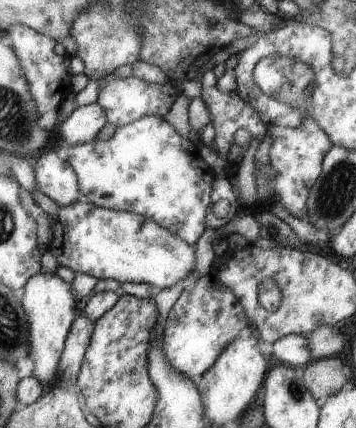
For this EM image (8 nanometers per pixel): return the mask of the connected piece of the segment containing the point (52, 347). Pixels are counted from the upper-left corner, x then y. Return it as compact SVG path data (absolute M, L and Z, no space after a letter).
M40 272L33 275L19 293L29 323L31 358L35 363L34 376L46 386L52 385L60 373L61 355L64 353L72 325L77 319L72 287L66 281L62 281L58 274Z

